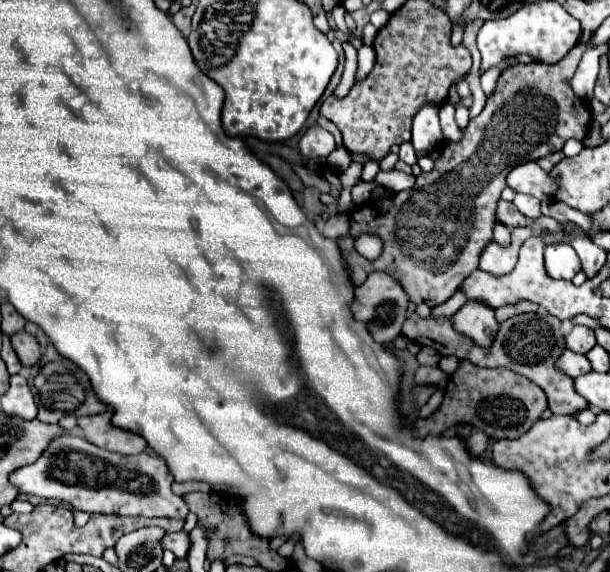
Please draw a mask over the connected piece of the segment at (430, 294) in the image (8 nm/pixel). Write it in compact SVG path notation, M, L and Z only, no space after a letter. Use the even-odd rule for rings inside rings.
M576 45L572 51L568 51L568 55L562 61L554 65L532 61L526 65L520 63L504 71L496 83L494 95L488 97L484 111L468 123L466 131L462 133L462 139L458 143L440 145L442 157L436 161L430 173L420 173L416 177L416 185L410 191L394 193L392 199L376 201L378 205L364 205L350 213L350 237L338 239L338 247L342 251L344 261L348 263L350 279L354 285L364 283L372 271L384 271L404 287L410 303L426 303L428 307L442 305L458 291L462 281L474 269L478 269L480 255L484 247L492 241L494 209L500 201L502 189L506 187L508 171L512 171L512 167L520 163L538 161L548 153L562 151L568 139L582 141L586 137L592 121L592 113L588 107L590 101L578 97L570 87L570 79L578 67L582 53L584 47ZM364 233L376 235L384 243L380 257L374 261L364 259L354 249L354 239L358 239Z

